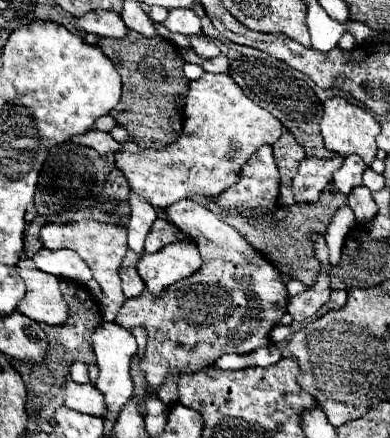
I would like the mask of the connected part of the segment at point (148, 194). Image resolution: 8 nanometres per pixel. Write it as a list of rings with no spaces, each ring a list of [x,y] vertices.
[[[203,73],[189,83],[181,137],[163,149],[141,149],[127,141],[123,143],[125,151],[115,155],[115,163],[143,201],[163,209],[163,205],[195,193],[207,197],[221,195],[239,181],[239,171],[247,159],[261,145],[273,145],[281,133],[281,121],[245,97],[227,73]]]

